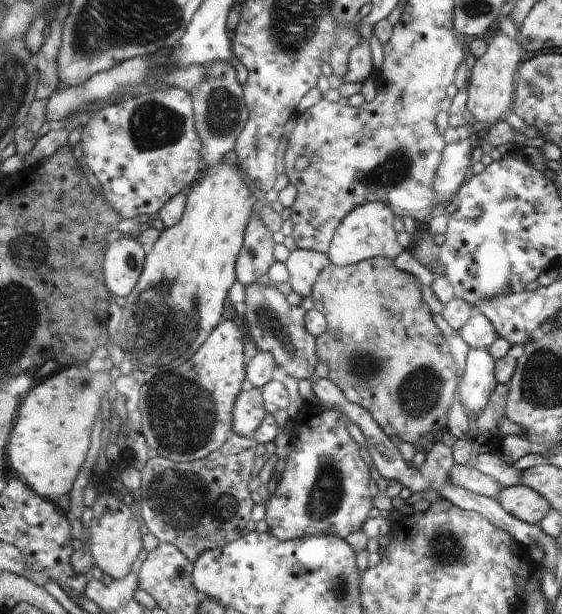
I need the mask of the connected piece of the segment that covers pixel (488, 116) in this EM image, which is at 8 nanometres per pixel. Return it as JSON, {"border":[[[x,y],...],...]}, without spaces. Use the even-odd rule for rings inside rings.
{"border":[[[492,29],[492,33],[488,33],[488,45],[482,57],[476,59],[476,63],[472,65],[472,69],[468,69],[468,99],[466,99],[466,111],[472,113],[472,117],[476,119],[478,127],[486,127],[486,125],[494,125],[496,119],[502,119],[500,115],[508,109],[510,101],[512,101],[512,89],[518,87],[518,63],[520,63],[520,45],[516,43],[516,39],[502,35],[500,31]]]}

